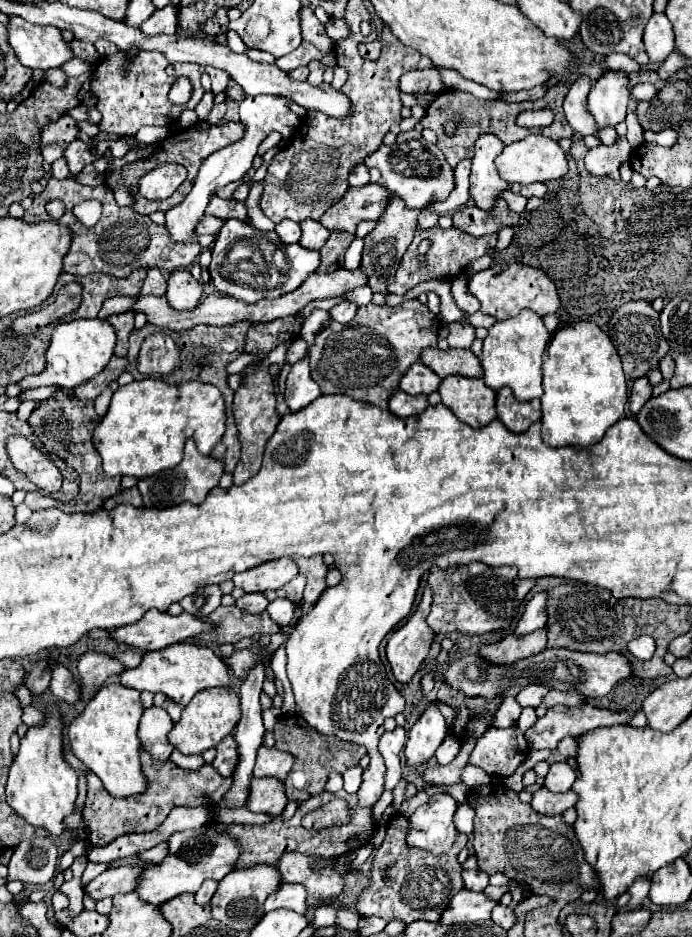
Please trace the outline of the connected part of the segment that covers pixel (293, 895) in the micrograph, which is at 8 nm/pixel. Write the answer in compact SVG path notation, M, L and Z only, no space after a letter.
M281 883L275 893L271 893L265 901L265 911L273 909L291 909L295 913L305 913L307 903L305 903L305 889L301 885L293 883Z

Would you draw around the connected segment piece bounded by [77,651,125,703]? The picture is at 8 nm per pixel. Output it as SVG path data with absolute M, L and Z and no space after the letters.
M85 653L79 659L79 693L81 693L81 703L87 703L97 691L99 687L111 679L121 675L121 671L125 669L119 661L101 655L101 653Z

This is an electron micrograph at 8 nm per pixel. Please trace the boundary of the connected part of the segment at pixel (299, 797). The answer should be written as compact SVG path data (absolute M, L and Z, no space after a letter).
M301 715L281 717L273 727L273 735L275 735L275 747L281 751L289 751L295 757L293 769L285 779L285 789L287 789L287 799L297 801L297 803L303 803L309 797L321 793L325 789L325 783L327 783L327 777L331 771L345 773L347 769L355 767L361 761L361 757L365 755L361 745L341 741L333 735L317 733L317 729L307 725L307 721Z

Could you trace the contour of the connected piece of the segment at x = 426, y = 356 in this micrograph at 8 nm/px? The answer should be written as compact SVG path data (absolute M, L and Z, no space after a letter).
M423 349L421 363L433 369L441 379L455 373L463 377L483 377L481 363L469 349Z

